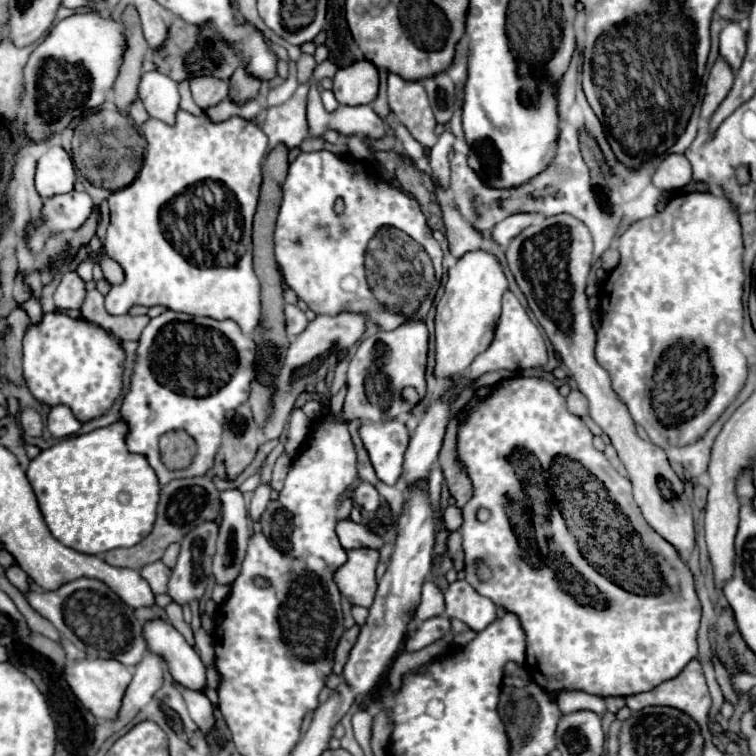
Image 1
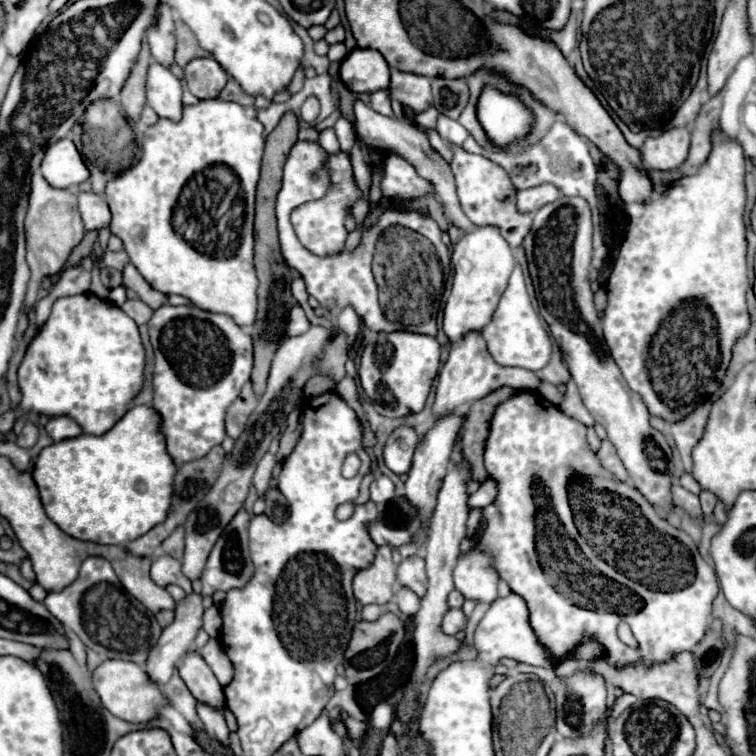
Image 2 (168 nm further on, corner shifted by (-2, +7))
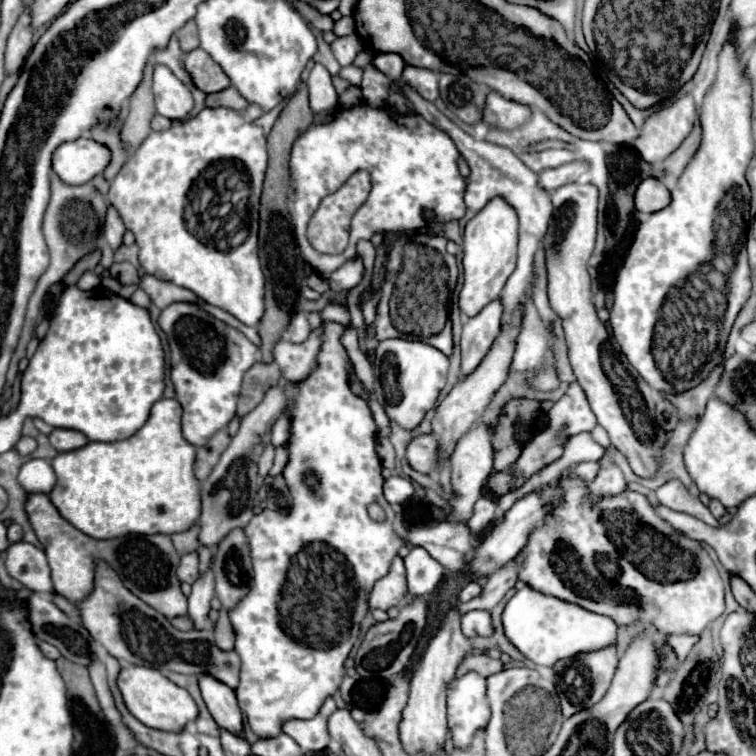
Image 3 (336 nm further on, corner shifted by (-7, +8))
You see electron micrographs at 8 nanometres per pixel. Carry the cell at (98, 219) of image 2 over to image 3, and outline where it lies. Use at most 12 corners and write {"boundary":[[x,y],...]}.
{"boundary":[[108,207],[104,237],[116,251],[122,245],[124,223]]}

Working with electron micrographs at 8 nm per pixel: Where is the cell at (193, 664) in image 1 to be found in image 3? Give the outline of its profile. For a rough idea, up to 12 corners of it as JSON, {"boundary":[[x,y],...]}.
{"boundary":[[212,675],[200,691],[218,727],[242,735],[234,691]]}

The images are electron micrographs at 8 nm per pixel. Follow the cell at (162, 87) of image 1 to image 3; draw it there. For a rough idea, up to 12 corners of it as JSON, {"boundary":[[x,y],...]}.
{"boundary":[[164,65],[154,67],[156,111],[172,121],[194,107],[190,89]]}

